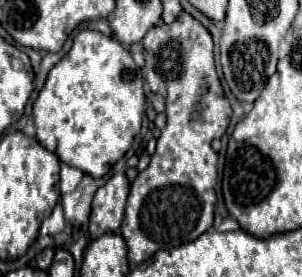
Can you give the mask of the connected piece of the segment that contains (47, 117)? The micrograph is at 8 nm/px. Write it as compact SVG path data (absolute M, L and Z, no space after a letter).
M80 30L70 52L48 72L48 80L34 102L34 124L38 142L54 152L60 162L100 178L128 152L144 118L144 76L132 54L112 36L96 30Z

